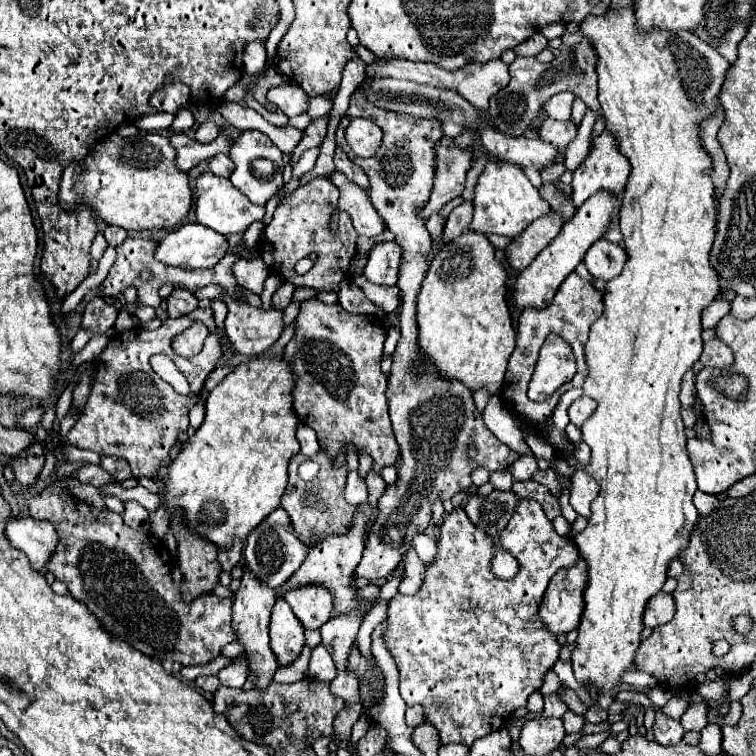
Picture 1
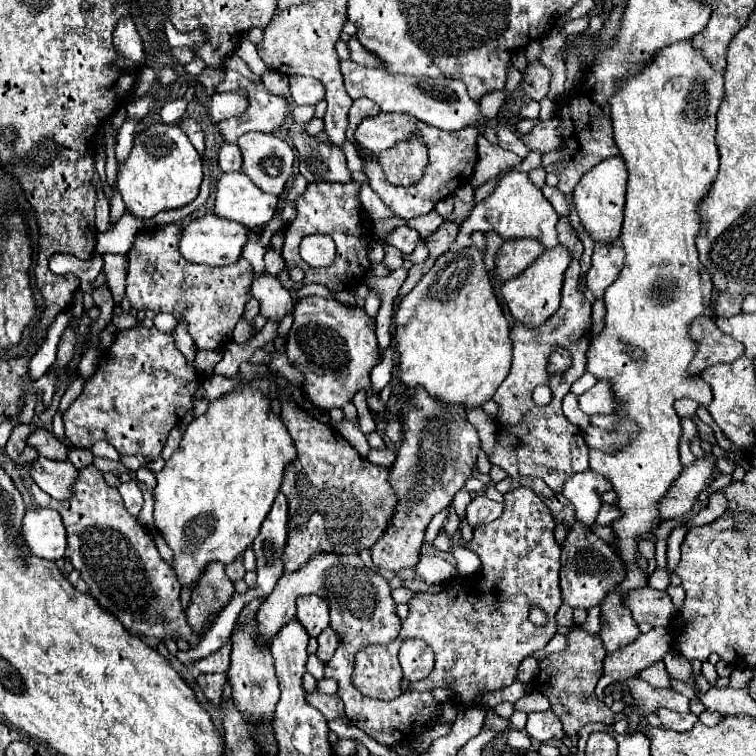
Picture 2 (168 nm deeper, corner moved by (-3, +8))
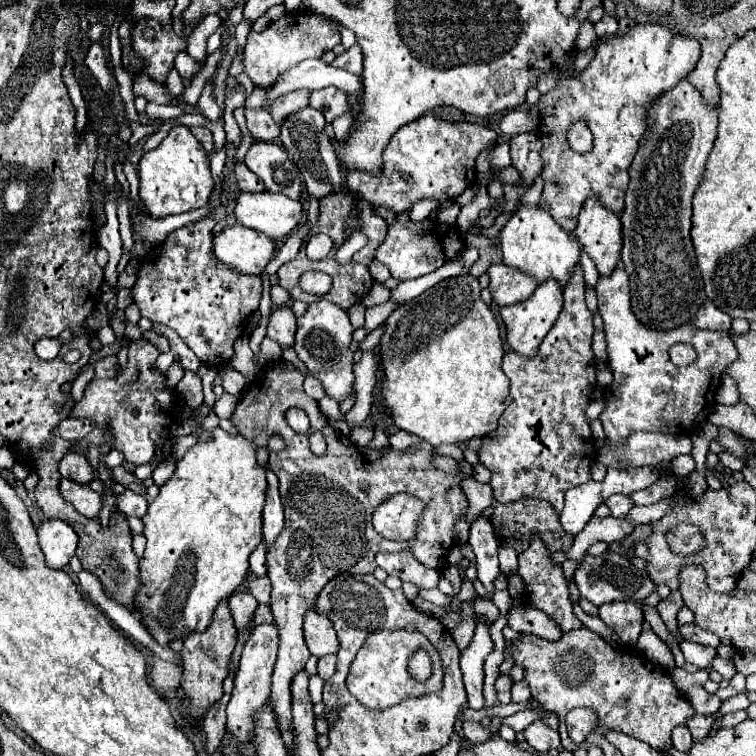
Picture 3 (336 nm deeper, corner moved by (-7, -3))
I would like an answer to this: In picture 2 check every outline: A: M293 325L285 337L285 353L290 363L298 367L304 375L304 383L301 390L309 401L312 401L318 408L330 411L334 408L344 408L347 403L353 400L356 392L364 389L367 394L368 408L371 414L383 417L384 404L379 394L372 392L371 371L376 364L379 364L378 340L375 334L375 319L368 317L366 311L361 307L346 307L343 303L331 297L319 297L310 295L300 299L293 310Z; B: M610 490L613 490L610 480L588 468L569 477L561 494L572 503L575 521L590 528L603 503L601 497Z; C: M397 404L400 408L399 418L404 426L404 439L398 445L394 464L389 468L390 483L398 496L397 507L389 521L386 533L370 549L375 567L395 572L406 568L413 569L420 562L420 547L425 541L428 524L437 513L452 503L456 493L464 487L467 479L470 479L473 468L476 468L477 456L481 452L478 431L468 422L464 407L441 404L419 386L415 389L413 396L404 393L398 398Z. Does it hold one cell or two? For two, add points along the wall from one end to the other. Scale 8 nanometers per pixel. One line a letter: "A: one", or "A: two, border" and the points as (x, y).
A: one
B: one
C: one

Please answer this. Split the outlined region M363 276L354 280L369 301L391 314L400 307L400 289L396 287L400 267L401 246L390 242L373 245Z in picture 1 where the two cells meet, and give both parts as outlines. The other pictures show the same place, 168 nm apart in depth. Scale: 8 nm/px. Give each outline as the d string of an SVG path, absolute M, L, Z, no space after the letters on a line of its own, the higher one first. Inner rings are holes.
M395 241L375 243L368 255L369 260L365 265L365 270L363 270L364 278L374 285L396 285L400 267L401 246Z
M358 276L353 280L355 285L364 291L369 301L375 303L377 307L386 311L387 314L391 314L400 307L400 289L398 289L396 285L374 285L370 281L367 281L364 276Z

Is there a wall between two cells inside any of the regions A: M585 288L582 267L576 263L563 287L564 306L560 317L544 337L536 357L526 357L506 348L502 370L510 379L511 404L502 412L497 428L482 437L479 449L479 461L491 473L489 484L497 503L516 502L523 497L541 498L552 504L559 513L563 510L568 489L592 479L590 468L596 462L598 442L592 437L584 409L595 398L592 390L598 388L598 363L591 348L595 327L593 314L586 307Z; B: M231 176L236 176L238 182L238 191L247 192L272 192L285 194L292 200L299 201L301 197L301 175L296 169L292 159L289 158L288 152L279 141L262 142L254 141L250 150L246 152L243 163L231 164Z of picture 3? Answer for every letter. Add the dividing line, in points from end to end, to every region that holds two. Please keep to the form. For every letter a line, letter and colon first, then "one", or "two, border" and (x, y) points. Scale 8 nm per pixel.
A: one
B: two, border (243, 162), (261, 181), (265, 190)

